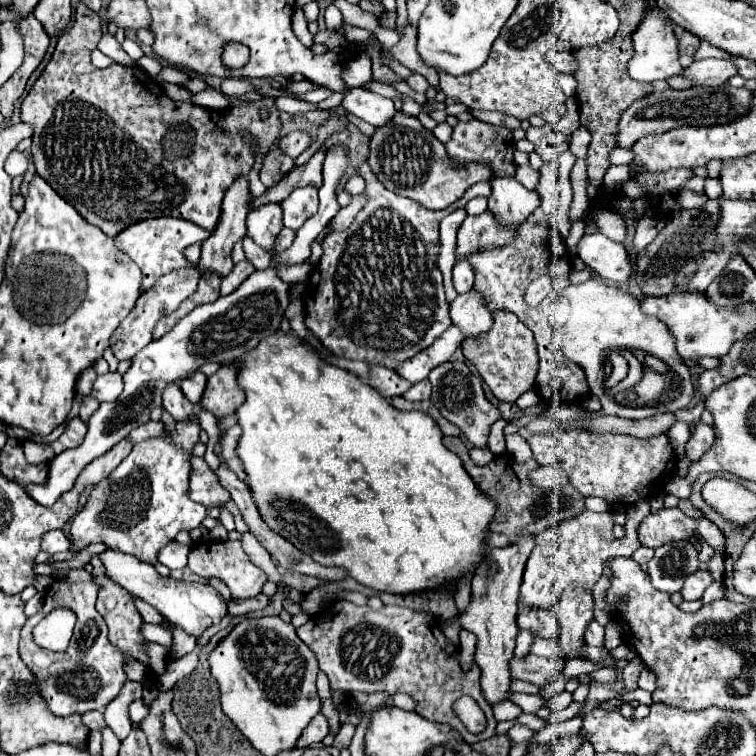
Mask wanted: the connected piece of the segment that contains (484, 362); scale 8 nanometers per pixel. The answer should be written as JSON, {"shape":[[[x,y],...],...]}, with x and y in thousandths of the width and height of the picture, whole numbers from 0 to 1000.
{"shape":[[[655,411],[652,419],[655,419],[652,433],[644,440],[636,440],[634,446],[620,446],[610,462],[615,475],[631,485],[639,504],[649,512],[652,522],[660,530],[681,533],[687,522],[702,515],[708,507],[708,496],[713,488],[710,454],[708,454],[705,438],[689,430],[681,414]]]}

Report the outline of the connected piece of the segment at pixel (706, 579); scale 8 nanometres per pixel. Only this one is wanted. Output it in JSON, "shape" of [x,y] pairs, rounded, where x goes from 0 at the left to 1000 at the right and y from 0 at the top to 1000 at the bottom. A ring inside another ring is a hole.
{"shape":[[[925,753],[922,758],[911,761],[903,779],[901,779],[901,787],[906,795],[917,795],[917,792],[927,792],[930,782],[943,771],[943,763],[940,763],[940,755],[938,753]]]}

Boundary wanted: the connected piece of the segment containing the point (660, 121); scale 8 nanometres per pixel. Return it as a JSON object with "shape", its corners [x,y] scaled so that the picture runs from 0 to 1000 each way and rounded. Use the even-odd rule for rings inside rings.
{"shape":[[[954,112],[948,118],[906,118],[906,120],[890,120],[882,118],[877,123],[861,123],[848,131],[843,131],[837,139],[832,139],[819,160],[819,173],[816,173],[816,192],[824,197],[832,197],[837,187],[864,179],[864,176],[877,176],[901,165],[951,165],[959,160],[970,160],[970,155],[980,155],[985,144],[991,144],[991,128],[996,123],[988,118],[972,118],[964,112]]]}

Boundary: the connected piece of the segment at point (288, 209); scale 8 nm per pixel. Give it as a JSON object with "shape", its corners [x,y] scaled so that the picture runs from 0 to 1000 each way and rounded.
{"shape":[[[417,245],[393,247],[385,258],[372,269],[374,274],[374,298],[393,306],[398,298],[419,282],[422,274],[422,250]]]}

